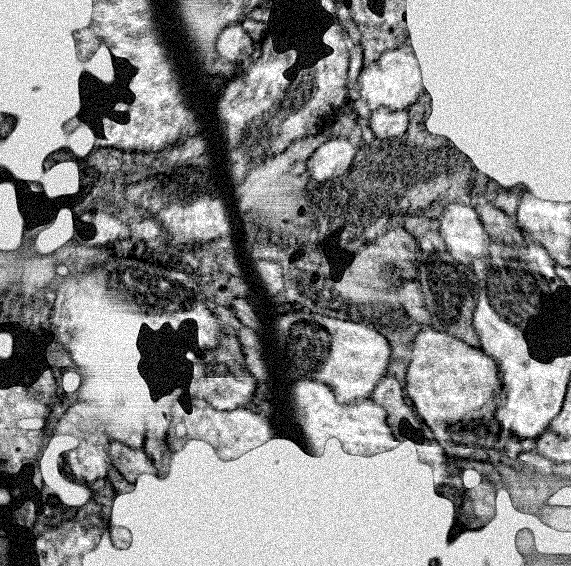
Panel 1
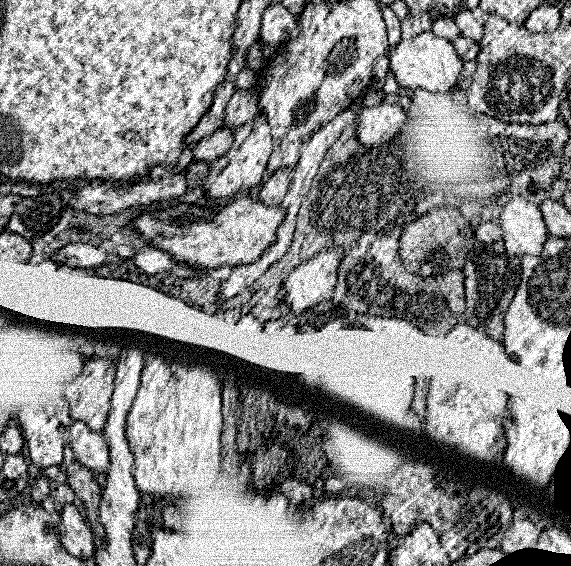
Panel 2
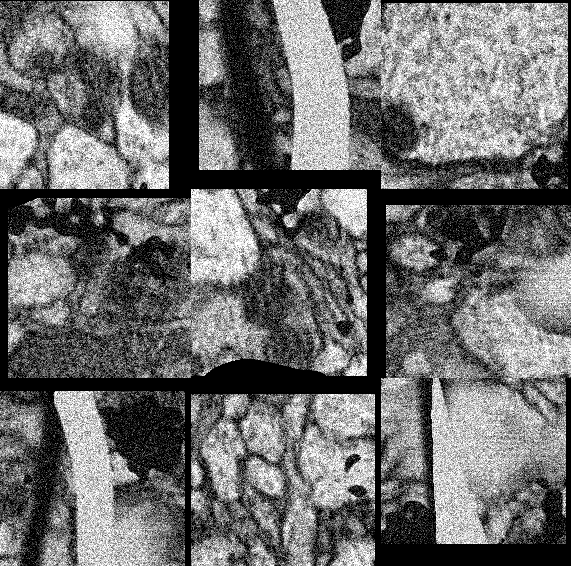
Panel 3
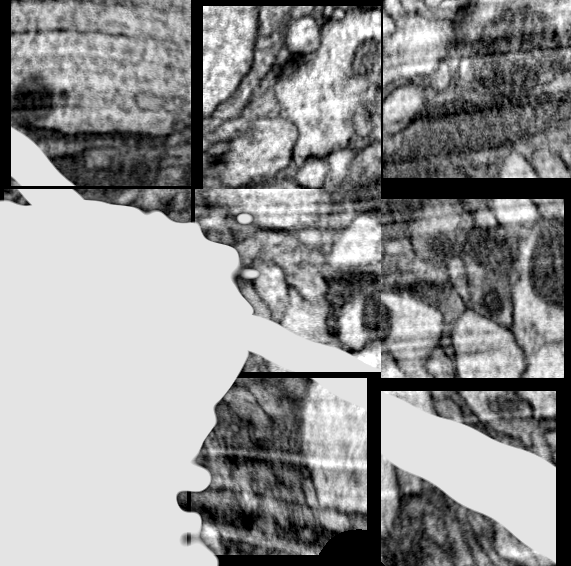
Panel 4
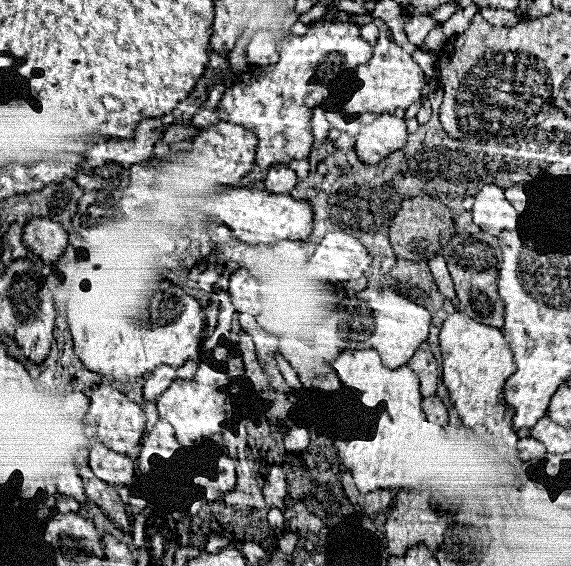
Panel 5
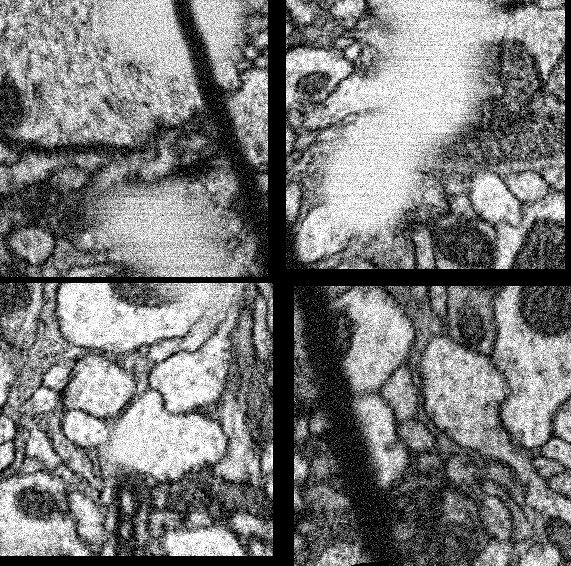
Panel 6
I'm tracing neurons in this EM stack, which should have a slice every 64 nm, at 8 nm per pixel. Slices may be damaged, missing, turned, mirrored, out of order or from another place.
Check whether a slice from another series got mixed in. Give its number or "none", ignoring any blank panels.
none

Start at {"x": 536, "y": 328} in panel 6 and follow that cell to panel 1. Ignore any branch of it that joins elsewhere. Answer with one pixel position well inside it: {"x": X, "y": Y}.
{"x": 520, "y": 285}

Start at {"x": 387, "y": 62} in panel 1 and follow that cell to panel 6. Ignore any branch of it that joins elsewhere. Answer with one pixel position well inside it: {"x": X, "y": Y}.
{"x": 372, "y": 88}

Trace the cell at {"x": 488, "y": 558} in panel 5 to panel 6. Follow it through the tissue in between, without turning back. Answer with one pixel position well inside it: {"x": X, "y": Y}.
{"x": 495, "y": 559}

